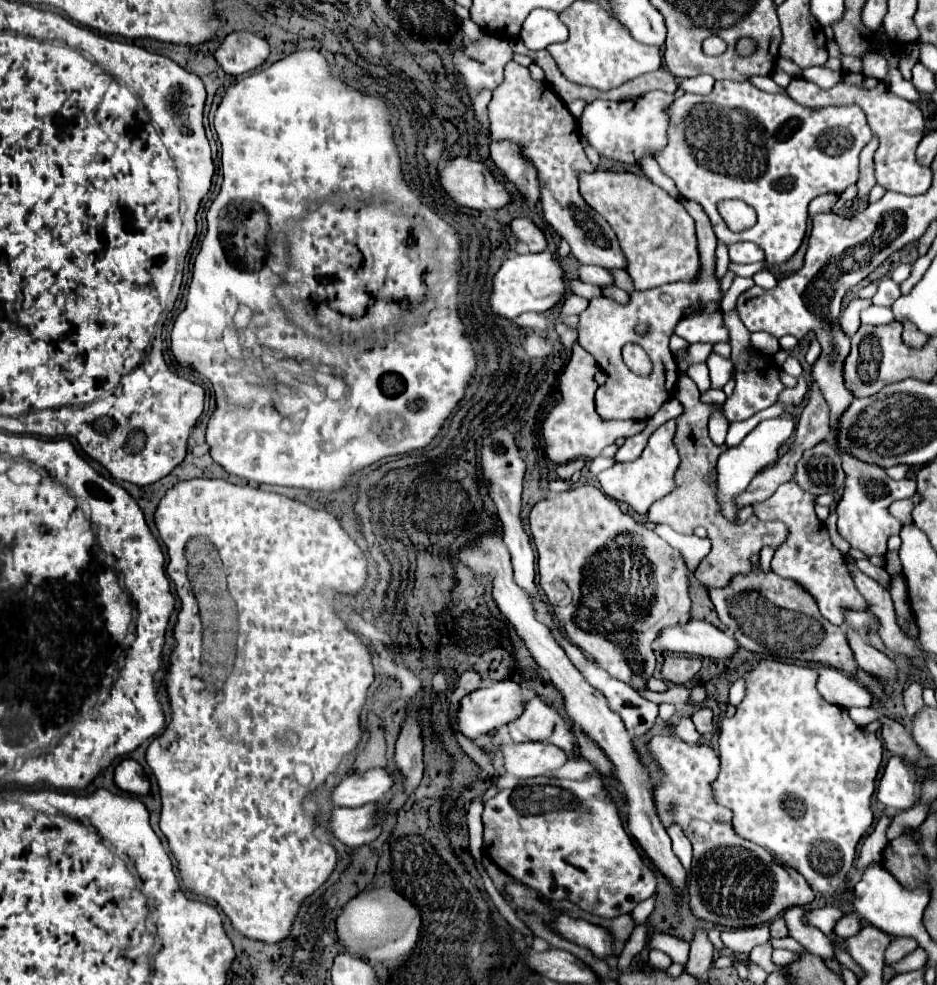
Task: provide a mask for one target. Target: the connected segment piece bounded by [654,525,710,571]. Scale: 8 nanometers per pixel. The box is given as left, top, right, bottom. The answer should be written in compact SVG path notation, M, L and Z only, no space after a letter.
M658 525L654 531L672 549L676 549L680 553L680 557L684 557L684 565L688 565L688 569L692 569L692 571L698 567L698 563L710 551L710 541L708 539L700 539L696 535L680 535L680 533L672 531L672 527L668 527L668 525Z

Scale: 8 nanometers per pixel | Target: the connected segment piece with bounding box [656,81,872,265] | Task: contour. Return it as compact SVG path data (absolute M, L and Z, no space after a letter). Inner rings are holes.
M716 81L708 95L682 95L674 101L670 115L668 145L656 157L662 173L676 183L684 199L694 199L704 207L720 243L728 247L738 241L752 241L764 249L768 265L780 265L798 251L806 233L808 203L814 197L830 191L842 193L858 181L858 157L872 139L866 113L858 105L808 109L788 95L764 93L752 83L736 81ZM722 199L742 199L752 205L758 213L756 225L748 231L732 233L716 209Z

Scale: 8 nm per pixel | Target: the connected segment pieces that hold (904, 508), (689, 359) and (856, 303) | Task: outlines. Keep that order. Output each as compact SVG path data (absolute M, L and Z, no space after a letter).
M914 495L914 497L910 497L910 499L906 499L906 501L896 501L896 503L892 503L890 505L890 513L900 521L900 523L912 523L912 509L914 509L914 505L920 501L920 497L918 495Z
M694 343L688 347L688 353L684 357L684 363L680 363L680 369L688 369L692 363L704 363L710 357L710 343Z
M856 297L856 299L850 301L850 305L844 309L844 313L840 317L840 323L842 323L842 329L844 329L846 335L852 335L860 327L860 311L870 307L870 305L872 305L870 299Z

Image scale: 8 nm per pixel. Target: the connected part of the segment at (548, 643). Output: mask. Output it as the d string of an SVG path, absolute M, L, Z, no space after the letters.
M492 531L490 535L478 539L474 545L460 551L460 561L466 563L478 577L492 581L492 597L494 597L500 613L510 621L510 625L516 629L516 633L524 639L532 657L536 659L536 663L550 675L552 683L562 691L562 695L566 699L566 711L568 711L574 727L584 731L584 735L588 735L602 749L602 753L610 759L610 763L614 765L614 775L620 781L620 785L626 793L626 801L628 801L628 831L630 831L630 835L638 841L638 845L646 851L646 855L654 861L654 865L666 875L670 885L676 891L682 891L684 883L686 883L686 871L684 871L680 859L674 855L672 845L670 845L670 837L668 837L662 821L658 819L654 797L652 797L652 789L656 785L650 779L648 767L640 761L640 755L632 745L630 733L626 731L620 717L608 707L606 697L598 689L594 689L584 679L584 675L572 665L568 655L554 641L548 627L536 621L534 609L532 609L532 603L530 603L526 591L514 583L510 553L502 541L502 535Z

